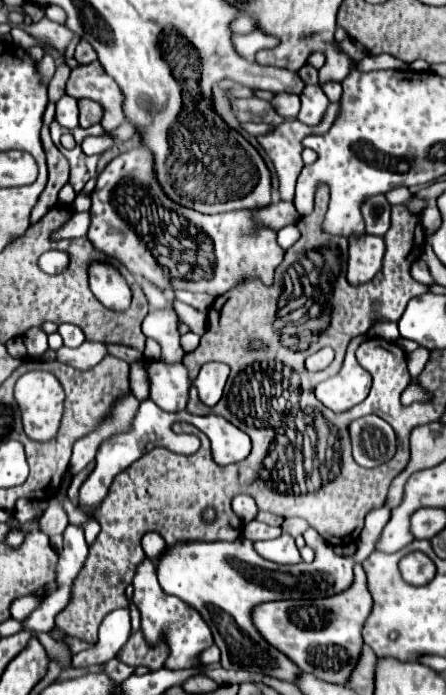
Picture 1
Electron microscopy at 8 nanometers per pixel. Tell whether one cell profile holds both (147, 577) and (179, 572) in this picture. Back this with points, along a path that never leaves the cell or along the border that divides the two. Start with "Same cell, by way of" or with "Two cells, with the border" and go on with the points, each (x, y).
Two cells, with the border (156, 562), (158, 582), (161, 589), (169, 595), (182, 599), (193, 607), (195, 611), (199, 612), (199, 615), (203, 617), (211, 630), (214, 644)

